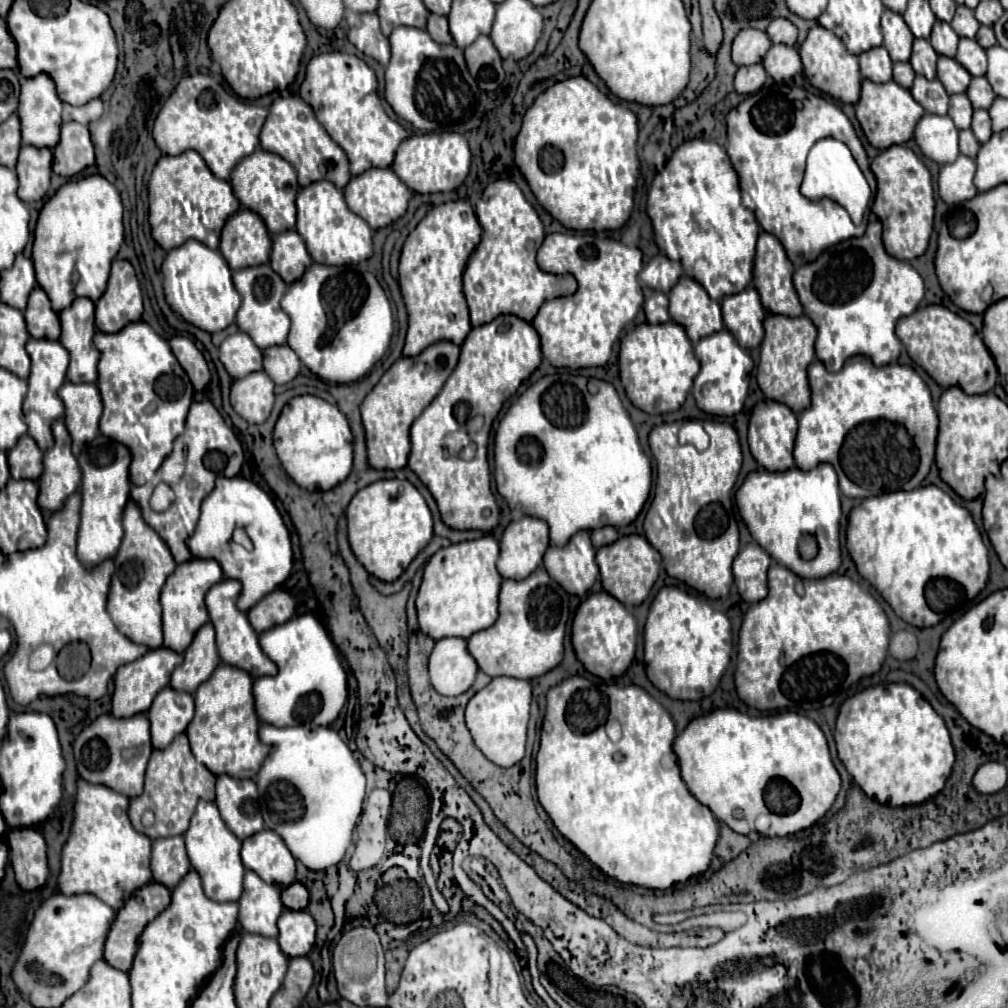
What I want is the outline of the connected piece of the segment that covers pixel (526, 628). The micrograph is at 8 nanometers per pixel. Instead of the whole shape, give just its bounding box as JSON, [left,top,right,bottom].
[468,566,570,680]

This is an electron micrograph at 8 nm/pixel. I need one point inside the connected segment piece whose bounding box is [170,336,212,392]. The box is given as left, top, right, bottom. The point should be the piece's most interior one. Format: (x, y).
(191, 359)

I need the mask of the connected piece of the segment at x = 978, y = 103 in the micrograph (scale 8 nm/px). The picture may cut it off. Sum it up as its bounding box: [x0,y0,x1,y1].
[966,78,996,110]

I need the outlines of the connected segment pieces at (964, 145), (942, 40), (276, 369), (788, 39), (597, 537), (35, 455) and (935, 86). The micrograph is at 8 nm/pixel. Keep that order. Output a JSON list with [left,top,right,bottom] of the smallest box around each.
[[960,130,980,160],[930,20,960,58],[264,344,300,384],[766,18,798,46],[592,526,618,548],[8,434,44,480],[910,76,950,116]]

